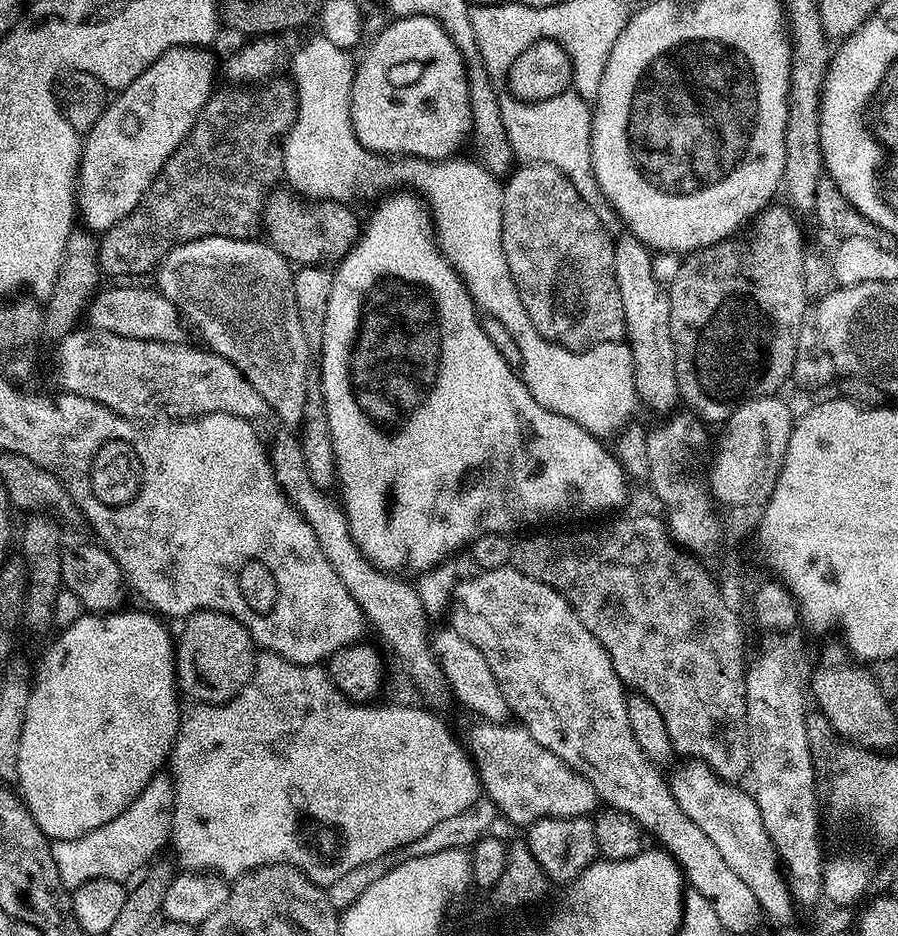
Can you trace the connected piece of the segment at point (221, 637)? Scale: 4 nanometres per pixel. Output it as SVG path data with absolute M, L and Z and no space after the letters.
M202 610L183 621L184 629L178 632L176 648L176 678L181 693L198 704L225 704L233 700L250 682L256 669L258 649L252 636L230 614Z

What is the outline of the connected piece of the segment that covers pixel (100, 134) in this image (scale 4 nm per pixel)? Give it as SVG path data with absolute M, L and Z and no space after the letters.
M204 46L171 48L166 50L130 86L119 89L111 97L104 112L94 122L82 140L80 149L80 171L76 182L76 207L79 219L84 219L83 227L93 234L103 234L112 229L126 214L130 214L142 202L146 190L158 178L162 166L178 150L178 146L188 137L200 111L212 97L218 80L218 60Z

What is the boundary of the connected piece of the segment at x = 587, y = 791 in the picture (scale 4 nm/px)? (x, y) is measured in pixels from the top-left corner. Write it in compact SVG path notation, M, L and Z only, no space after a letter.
M512 722L476 723L478 724L473 726L472 733L468 736L468 744L466 740L466 748L476 767L476 775L480 777L483 795L496 804L496 811L503 819L505 816L512 824L527 826L547 816L591 817L597 811L598 797L591 782L585 776L579 776L549 748L534 742L534 738L523 726L517 726Z

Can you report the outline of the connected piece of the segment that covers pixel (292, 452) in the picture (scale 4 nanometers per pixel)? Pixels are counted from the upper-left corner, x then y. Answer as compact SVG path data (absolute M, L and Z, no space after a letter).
M295 435L276 436L272 444L270 440L270 459L280 489L284 491L292 507L299 510L310 530L314 530L322 546L322 554L326 554L330 566L334 566L338 578L342 578L342 586L350 590L350 598L358 602L364 612L365 621L371 627L373 624L380 631L381 638L392 647L393 654L404 660L404 668L408 671L409 678L420 687L420 692L429 700L429 705L440 704L449 698L448 679L440 669L439 659L432 650L430 631L428 632L430 617L422 606L419 592L411 583L404 581L407 579L374 567L368 557L362 554L362 550L348 532L348 518L343 507L335 499L332 501L333 497L329 493L318 490L318 486L310 482L300 441Z

